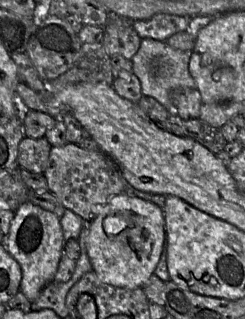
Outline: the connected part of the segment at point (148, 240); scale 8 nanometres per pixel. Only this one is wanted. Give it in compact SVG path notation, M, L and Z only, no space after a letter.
M126 193L111 197L89 222L86 238L92 270L107 284L135 289L143 288L160 259L165 241L163 211L151 201Z

